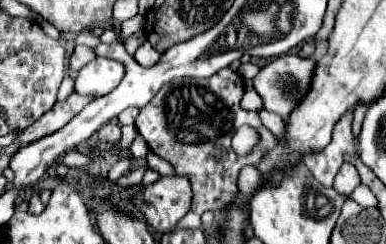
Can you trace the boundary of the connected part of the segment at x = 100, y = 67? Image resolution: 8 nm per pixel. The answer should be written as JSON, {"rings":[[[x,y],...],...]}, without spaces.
{"rings":[[[95,57],[91,63],[81,67],[75,77],[75,93],[79,95],[105,95],[123,79],[123,65],[107,57]]]}

